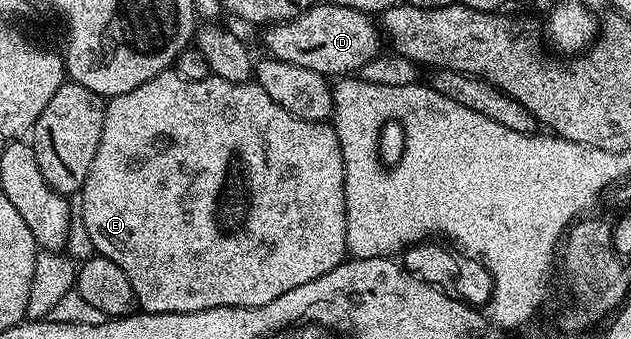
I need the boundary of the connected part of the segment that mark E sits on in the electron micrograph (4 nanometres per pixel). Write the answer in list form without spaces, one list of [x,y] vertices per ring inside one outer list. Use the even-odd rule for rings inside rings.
[[[165,72],[157,74],[155,78],[130,92],[119,94],[117,98],[111,99],[105,105],[104,123],[102,124],[102,136],[98,144],[98,152],[94,156],[94,164],[90,164],[90,172],[84,181],[84,188],[78,194],[78,199],[80,198],[78,214],[79,217],[80,214],[84,217],[84,230],[88,233],[93,248],[96,249],[93,251],[99,257],[108,258],[114,264],[118,264],[118,268],[122,268],[122,272],[126,272],[126,280],[130,280],[130,288],[134,288],[136,305],[143,313],[189,314],[190,312],[202,312],[210,308],[226,308],[227,306],[261,306],[262,304],[270,304],[270,300],[278,300],[278,296],[290,292],[290,288],[302,288],[302,284],[310,284],[310,280],[318,280],[318,276],[326,276],[326,272],[338,268],[340,263],[345,261],[348,254],[348,241],[346,240],[346,220],[348,217],[344,211],[344,176],[344,161],[340,151],[340,141],[336,138],[335,129],[327,121],[307,122],[301,118],[296,118],[290,112],[286,112],[286,108],[282,108],[274,100],[270,100],[270,96],[266,96],[264,89],[257,86],[255,81],[252,80],[231,82],[230,80],[210,76],[206,80],[191,82],[190,80],[182,80],[175,72]]]

